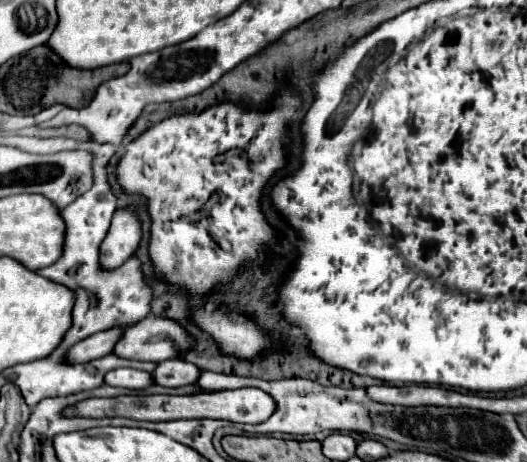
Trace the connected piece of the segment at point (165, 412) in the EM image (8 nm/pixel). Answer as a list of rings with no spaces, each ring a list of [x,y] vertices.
[[[237,389],[195,395],[119,395],[113,399],[85,399],[63,411],[63,417],[127,417],[137,421],[173,421],[173,419],[225,419],[235,423],[261,423],[275,411],[275,403],[261,389]]]

